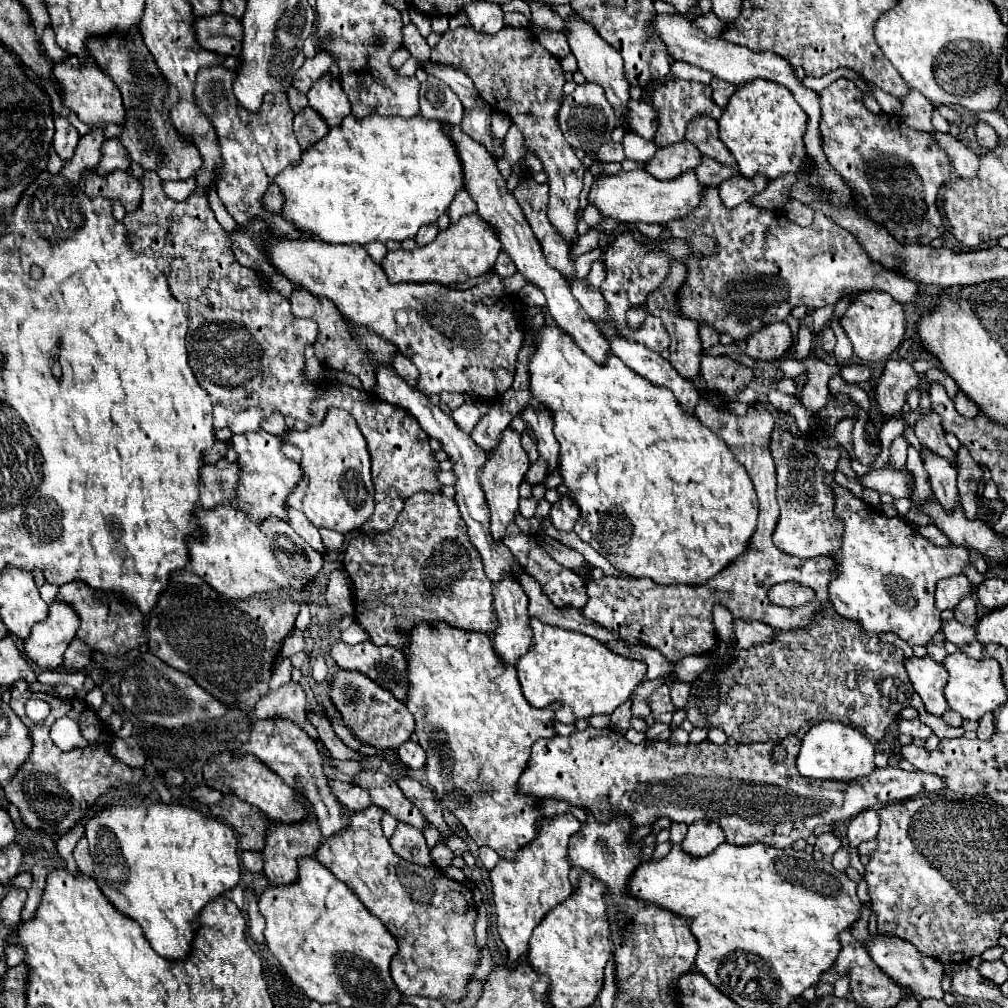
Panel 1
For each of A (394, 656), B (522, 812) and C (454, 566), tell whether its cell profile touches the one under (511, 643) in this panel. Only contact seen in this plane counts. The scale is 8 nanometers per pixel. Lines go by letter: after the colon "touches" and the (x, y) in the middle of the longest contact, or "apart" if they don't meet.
A: apart
B: touches (500, 654)
C: touches (493, 609)

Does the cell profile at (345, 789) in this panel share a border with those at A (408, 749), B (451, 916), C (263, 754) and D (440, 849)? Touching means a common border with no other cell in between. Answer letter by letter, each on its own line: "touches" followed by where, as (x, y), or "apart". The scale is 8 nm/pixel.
A: apart
B: touches (354, 809)
C: touches (333, 792)
D: apart

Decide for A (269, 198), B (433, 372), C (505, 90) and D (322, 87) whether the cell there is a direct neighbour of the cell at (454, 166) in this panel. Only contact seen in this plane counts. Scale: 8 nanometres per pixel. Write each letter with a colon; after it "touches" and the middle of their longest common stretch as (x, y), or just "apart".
A: touches (281, 195)
B: touches (334, 243)
C: apart
D: touches (341, 121)

